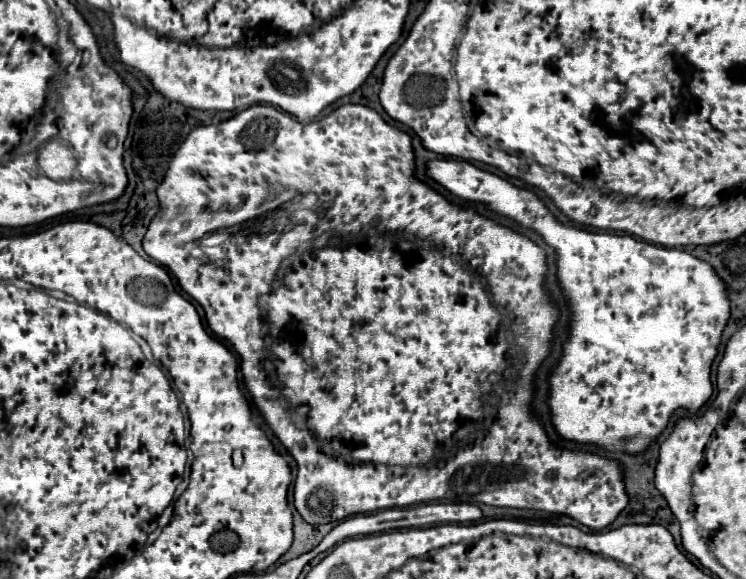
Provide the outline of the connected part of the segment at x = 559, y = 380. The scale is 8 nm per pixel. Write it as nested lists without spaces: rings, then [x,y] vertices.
[[[439,158],[428,162],[428,174],[430,178],[434,178],[438,184],[442,184],[446,190],[450,190],[454,196],[458,198],[464,198],[464,200],[472,200],[472,202],[484,202],[488,208],[496,210],[498,214],[502,216],[508,216],[512,220],[516,220],[520,226],[524,228],[532,228],[536,230],[538,234],[542,234],[542,238],[552,246],[556,248],[556,254],[558,254],[558,280],[560,280],[560,286],[570,302],[570,308],[574,312],[572,316],[572,334],[570,334],[570,340],[568,344],[564,346],[564,356],[560,360],[560,364],[554,368],[552,376],[550,376],[550,410],[552,410],[552,424],[556,428],[556,432],[562,436],[562,438],[568,438],[568,440],[578,440],[578,442],[592,442],[592,444],[600,444],[608,450],[624,450],[624,452],[630,452],[630,454],[638,454],[638,452],[644,452],[648,448],[648,444],[664,430],[664,426],[668,424],[668,418],[674,410],[678,408],[686,408],[686,410],[692,410],[696,412],[698,408],[702,408],[708,398],[712,396],[712,382],[710,382],[710,364],[716,356],[716,348],[718,348],[718,342],[720,342],[720,336],[722,336],[722,330],[730,318],[730,302],[726,298],[726,286],[724,282],[716,276],[716,272],[702,260],[690,256],[688,252],[680,252],[680,250],[670,250],[670,248],[662,248],[662,246],[654,246],[654,244],[648,244],[648,242],[642,242],[642,240],[636,240],[632,236],[618,236],[618,234],[598,234],[598,232],[588,232],[588,230],[582,230],[582,228],[576,228],[576,226],[568,226],[568,224],[562,224],[556,220],[556,216],[546,208],[546,204],[530,190],[526,188],[518,188],[518,186],[512,186],[508,180],[488,172],[488,170],[480,170],[478,166],[474,166],[472,162],[468,160],[461,160],[456,158]]]

